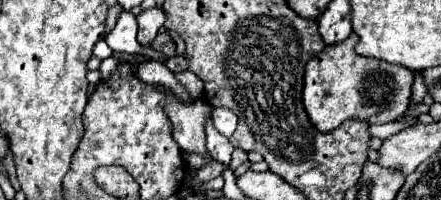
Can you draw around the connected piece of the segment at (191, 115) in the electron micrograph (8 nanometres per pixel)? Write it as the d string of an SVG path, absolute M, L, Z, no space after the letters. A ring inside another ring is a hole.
M159 86L161 94L165 96L165 112L173 124L173 138L177 140L177 144L187 150L187 152L199 152L199 154L207 154L205 150L205 120L211 112L211 106L205 100L195 100L193 104L185 104L169 86Z

